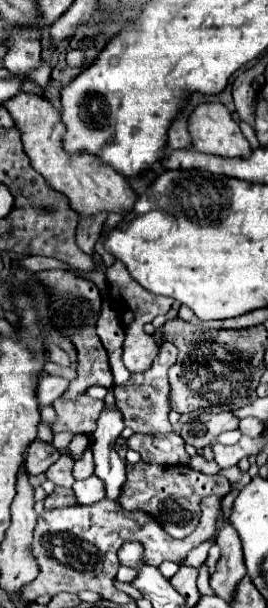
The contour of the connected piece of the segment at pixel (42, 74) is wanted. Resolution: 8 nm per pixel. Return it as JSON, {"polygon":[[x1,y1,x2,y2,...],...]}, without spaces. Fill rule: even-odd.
{"polygon":[[41,61,41,65,39,65,37,73,31,73,31,75,27,75,27,77,29,77,29,79,33,79,33,81,37,81,41,87,43,87,43,85,47,85,47,81,49,81,49,77,51,77,49,61]]}

